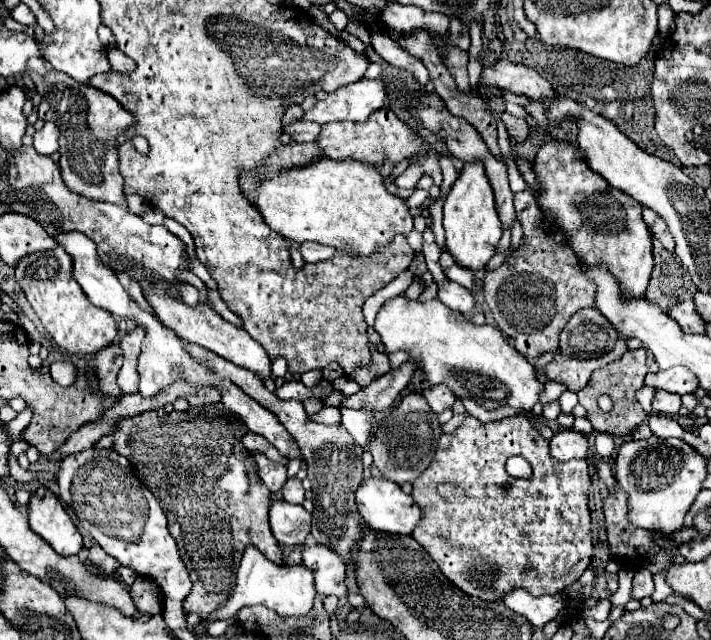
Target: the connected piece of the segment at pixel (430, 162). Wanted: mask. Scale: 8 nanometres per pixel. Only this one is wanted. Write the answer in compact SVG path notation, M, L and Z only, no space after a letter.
M437 152L435 154L429 154L427 158L423 158L421 160L421 168L425 170L425 174L429 174L431 178L433 178L433 182L437 184L437 186L441 186L441 168L439 168L439 164L437 164Z

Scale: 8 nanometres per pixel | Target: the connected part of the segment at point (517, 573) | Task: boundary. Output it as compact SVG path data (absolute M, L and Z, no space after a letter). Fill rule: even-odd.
M469 416L455 432L439 438L429 468L413 480L411 496L421 508L421 520L411 536L429 552L441 572L469 596L501 600L511 588L523 588L533 596L557 594L579 580L593 556L589 486L589 464L585 460L553 460L547 442L527 418L515 416L481 424ZM511 456L527 458L533 474L529 478L509 476L505 462Z

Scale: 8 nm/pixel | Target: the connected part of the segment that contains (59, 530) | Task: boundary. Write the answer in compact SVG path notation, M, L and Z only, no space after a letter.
M39 488L29 500L29 524L61 556L79 554L83 536L49 488Z

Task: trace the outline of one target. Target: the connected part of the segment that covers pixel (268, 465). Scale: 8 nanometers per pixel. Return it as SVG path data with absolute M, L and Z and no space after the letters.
M253 454L255 462L257 462L257 474L261 476L263 484L271 490L271 492L277 492L283 488L285 480L287 480L287 468L281 466L281 464L275 464L271 460L267 460L265 454Z

